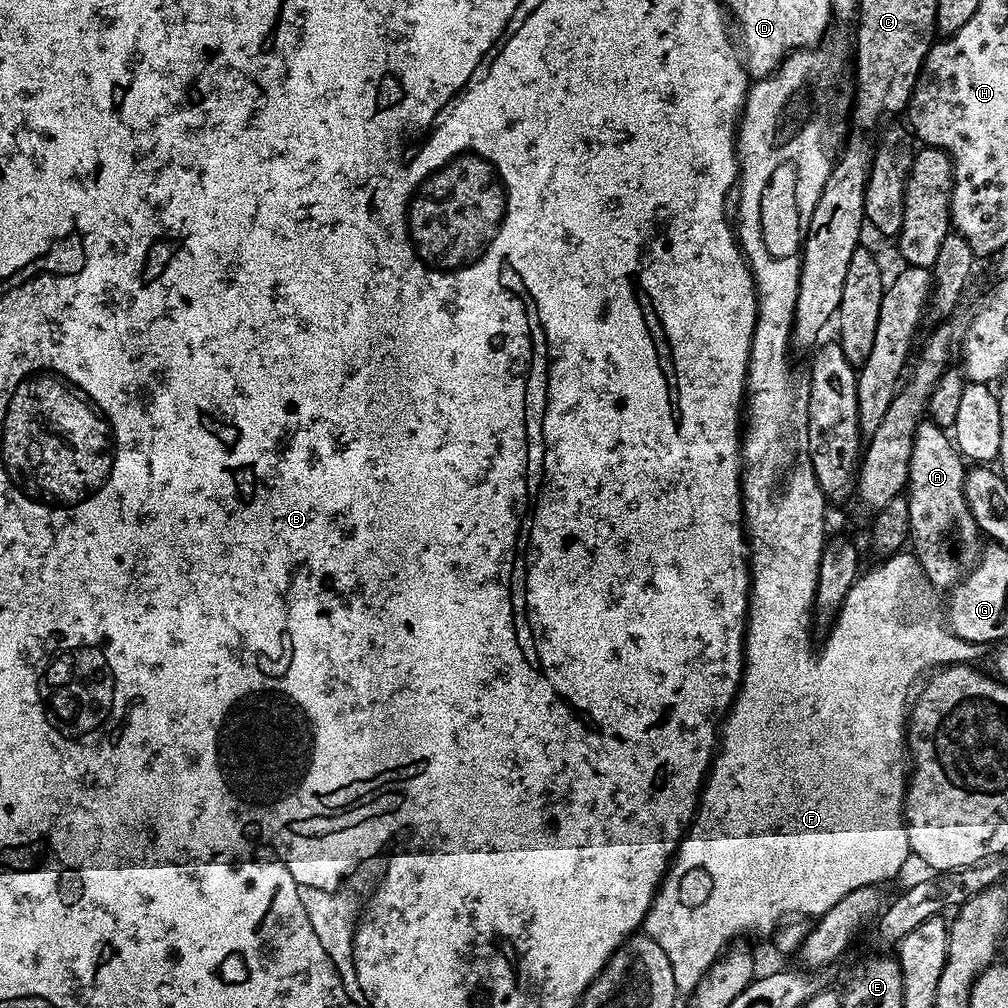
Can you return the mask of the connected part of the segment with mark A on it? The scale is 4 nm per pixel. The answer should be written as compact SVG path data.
M921 422L914 434L914 450L910 454L906 489L908 530L914 555L929 584L937 590L955 588L980 560L982 533L966 502L965 471L965 461L956 451L953 437L934 423Z

